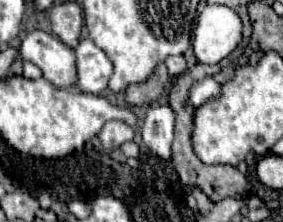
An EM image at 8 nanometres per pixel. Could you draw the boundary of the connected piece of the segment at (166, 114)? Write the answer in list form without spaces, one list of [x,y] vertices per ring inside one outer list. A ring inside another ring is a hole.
[[[153,105],[143,121],[143,143],[161,159],[171,159],[175,113],[169,105]]]

